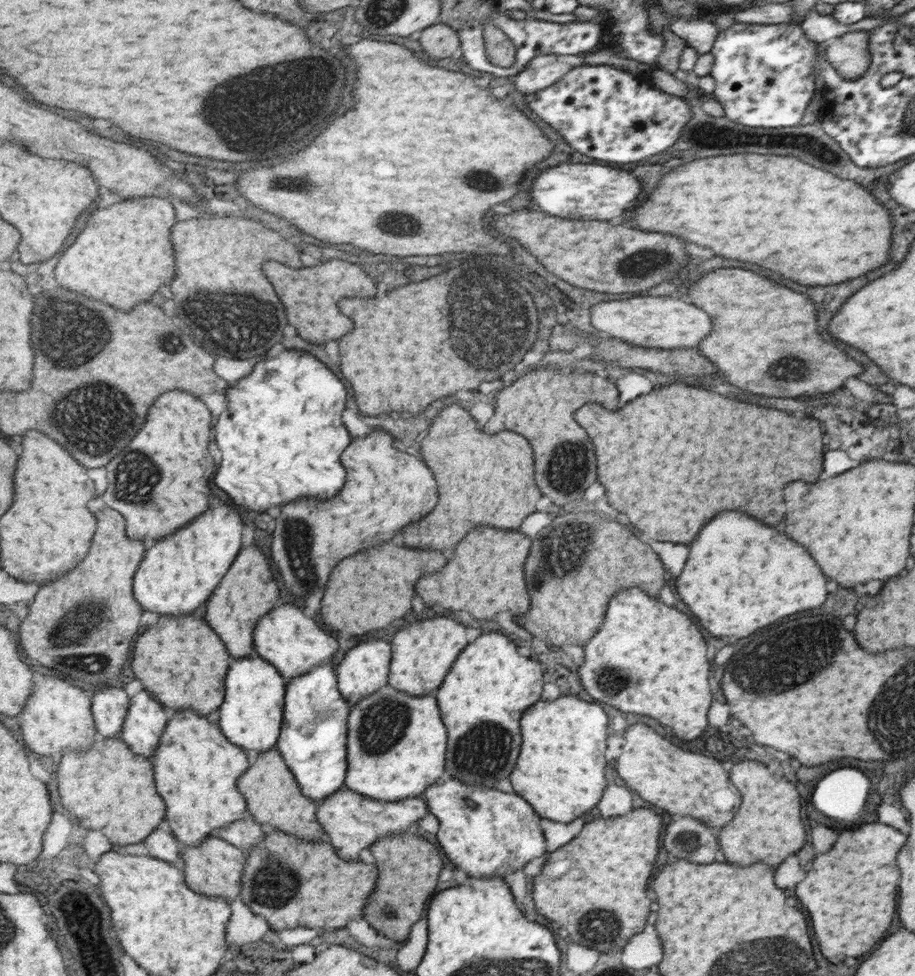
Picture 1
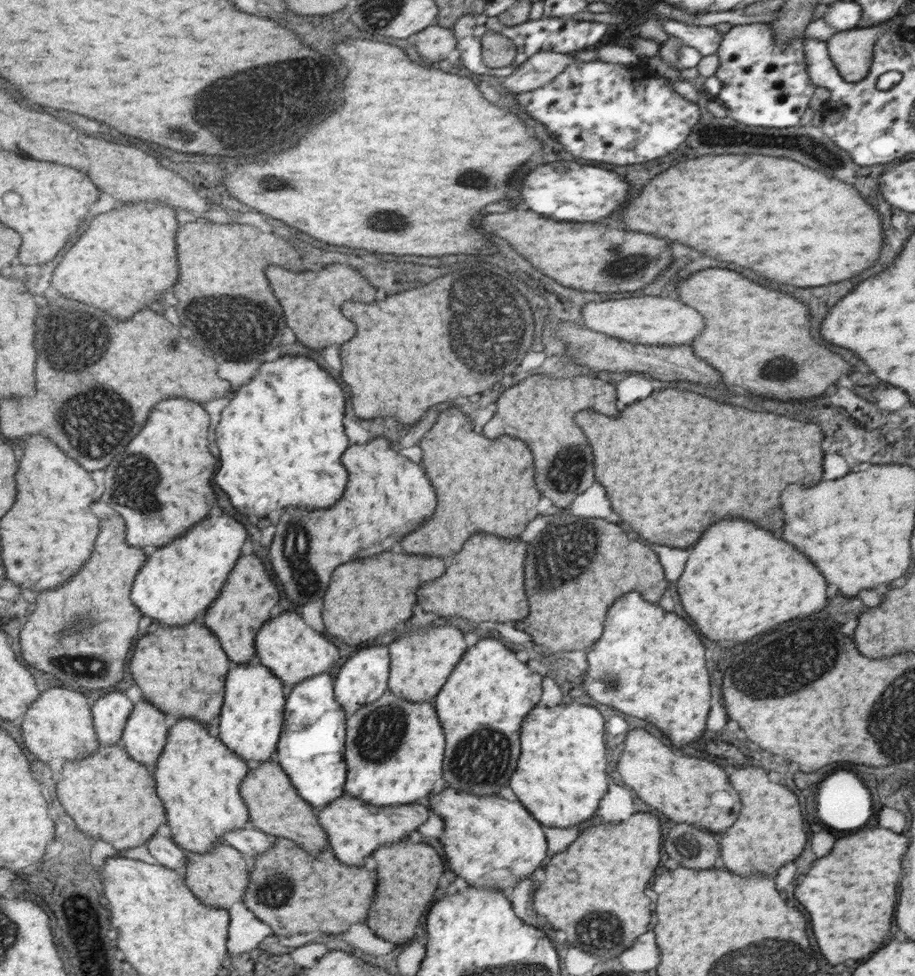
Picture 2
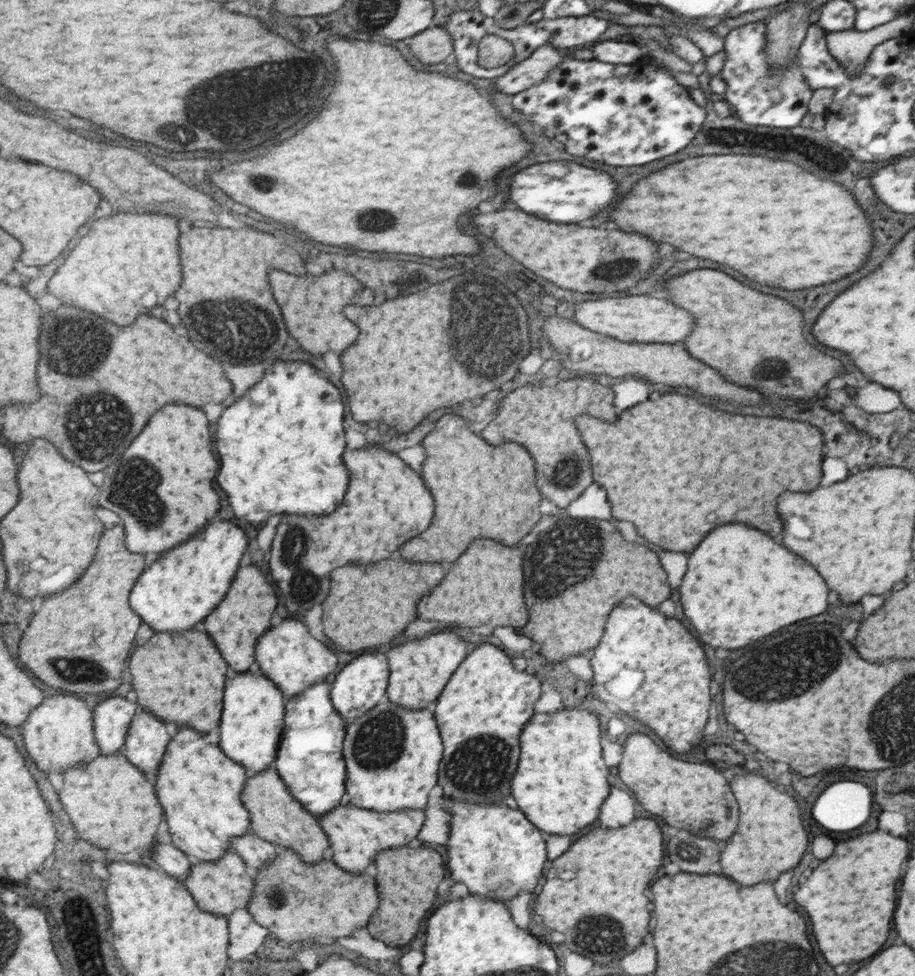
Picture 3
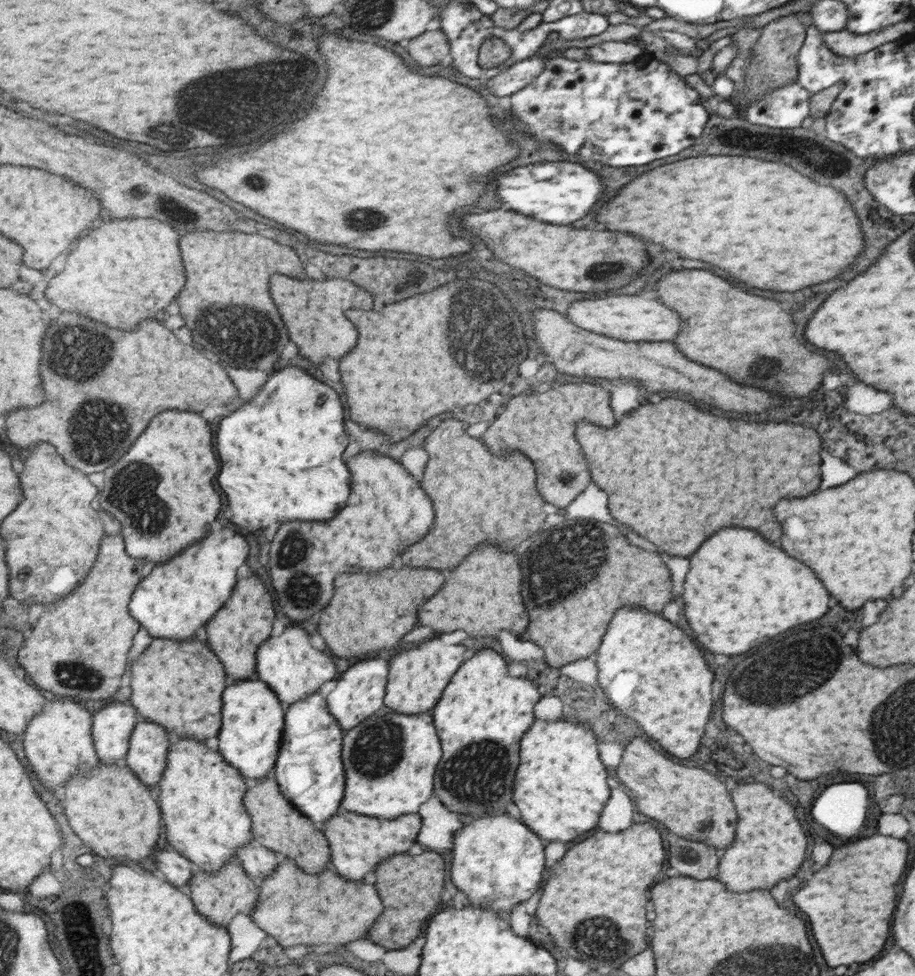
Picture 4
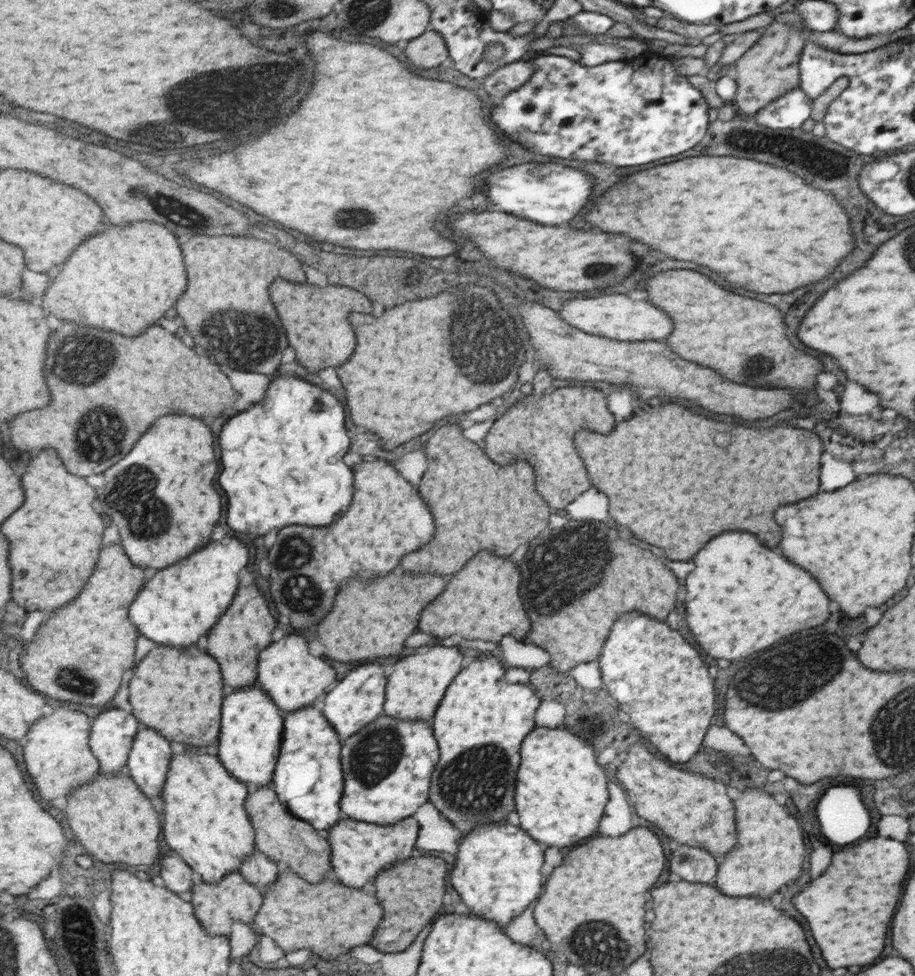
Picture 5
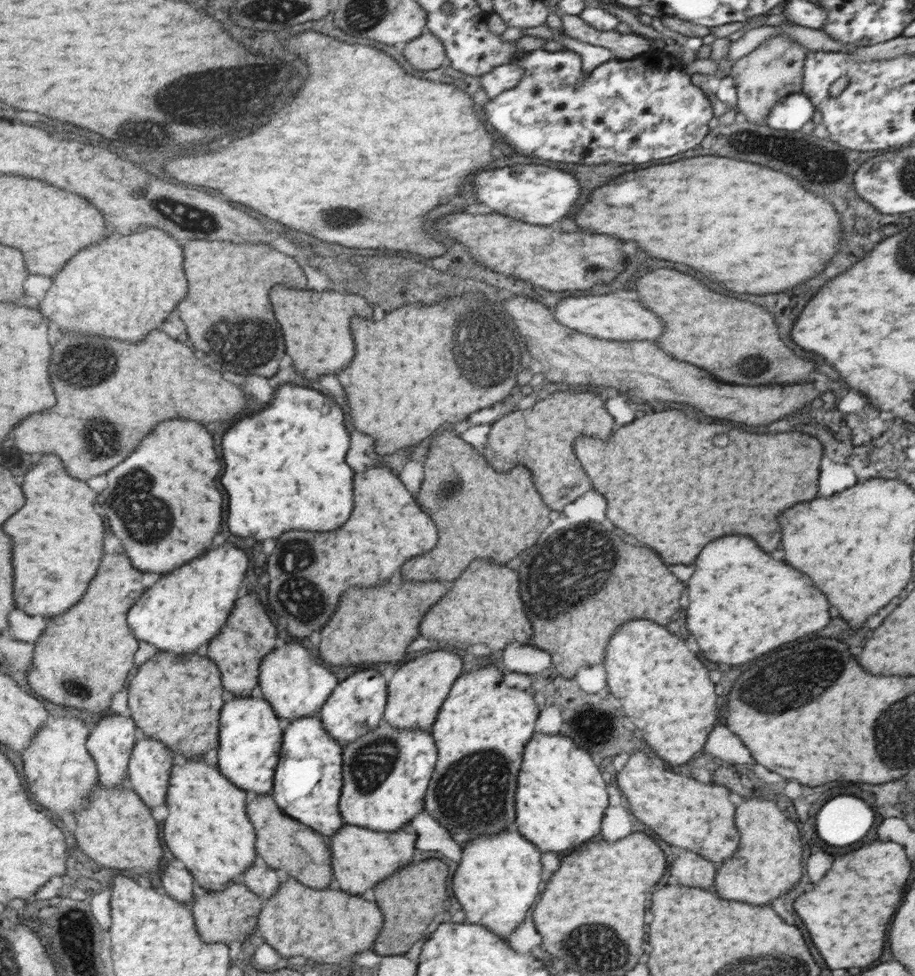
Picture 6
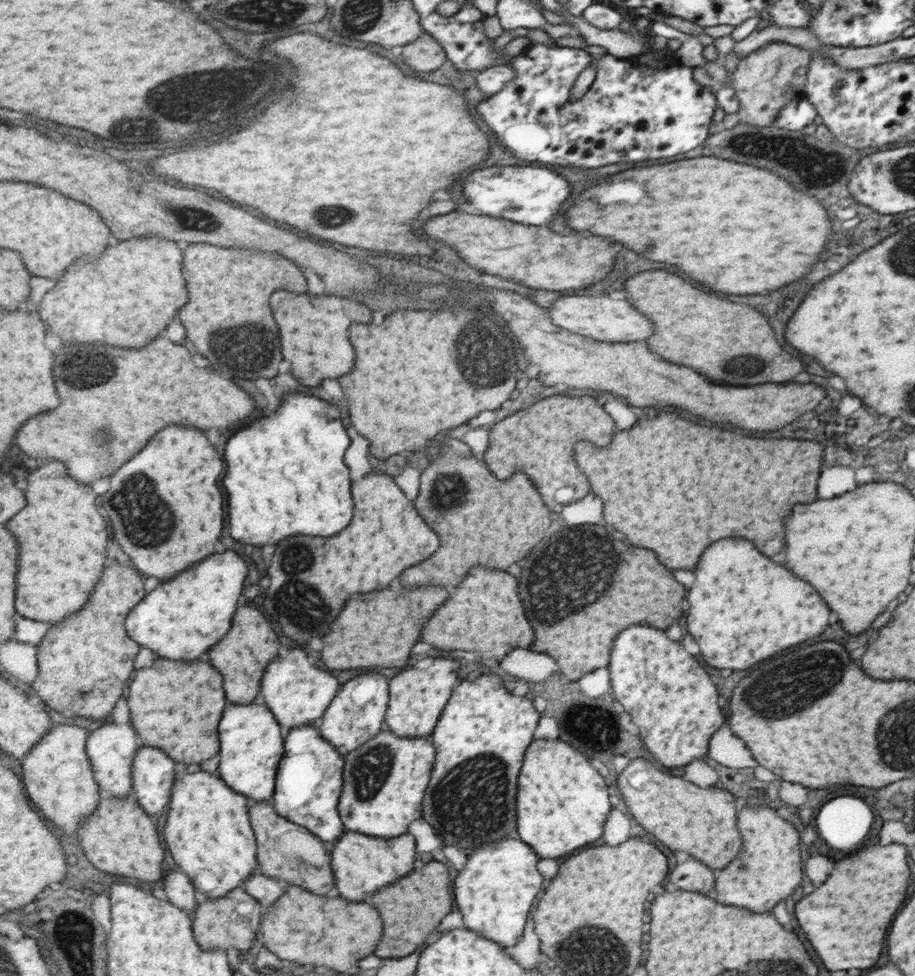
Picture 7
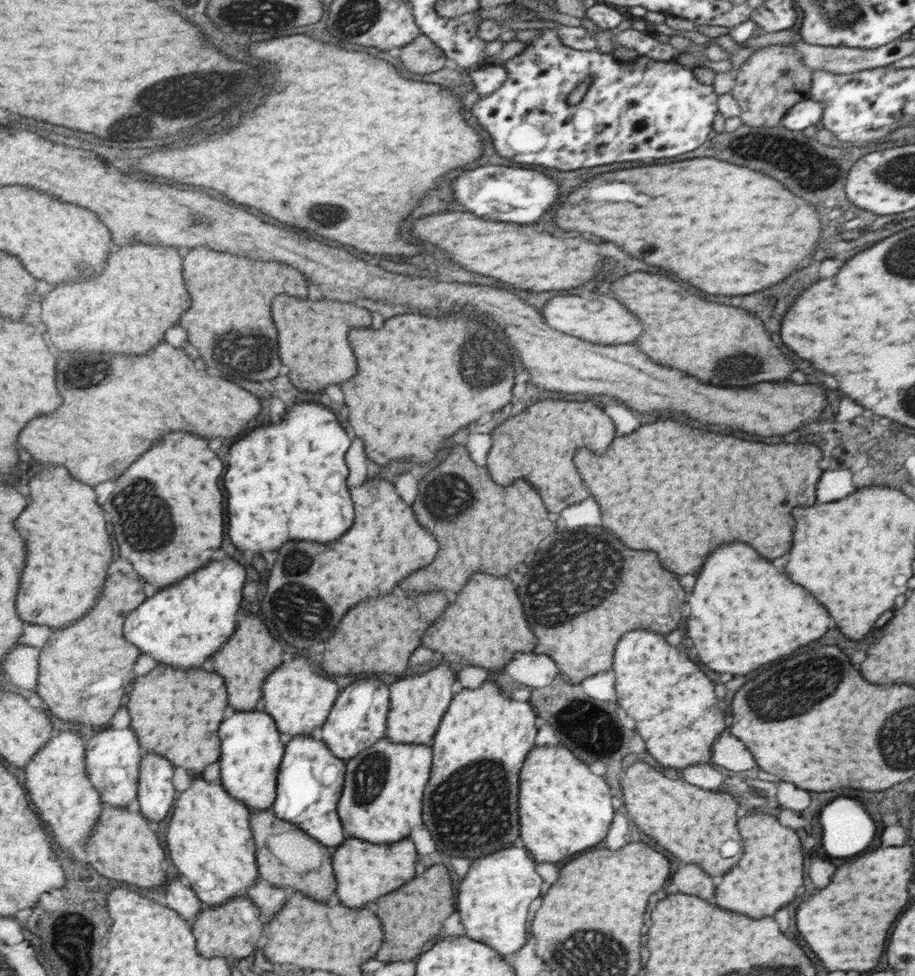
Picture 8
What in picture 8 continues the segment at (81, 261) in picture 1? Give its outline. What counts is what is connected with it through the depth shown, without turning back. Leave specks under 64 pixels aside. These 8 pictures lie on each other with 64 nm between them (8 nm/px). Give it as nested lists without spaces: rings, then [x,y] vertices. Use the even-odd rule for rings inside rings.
[[[131,243],[115,248],[102,274],[81,276],[80,282],[62,284],[44,297],[44,322],[54,334],[54,342],[64,352],[104,352],[104,354],[148,354],[166,340],[168,330],[180,324],[184,312],[192,308],[192,294],[185,277],[185,258],[177,246]]]

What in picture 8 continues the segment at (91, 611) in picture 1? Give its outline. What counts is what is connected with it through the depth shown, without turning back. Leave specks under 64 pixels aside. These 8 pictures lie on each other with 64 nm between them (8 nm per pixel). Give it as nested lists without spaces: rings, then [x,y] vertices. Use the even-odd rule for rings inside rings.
[[[124,572],[110,576],[106,592],[93,612],[85,616],[84,620],[80,620],[76,626],[70,626],[56,634],[53,633],[53,637],[42,648],[41,675],[37,691],[44,700],[44,704],[55,716],[64,718],[68,722],[78,722],[88,726],[111,726],[114,716],[124,706],[122,700],[128,692],[128,686],[136,678],[134,670],[142,654],[140,647],[126,640],[128,637],[124,636],[124,624],[128,616],[149,599],[148,594],[138,594],[142,586],[144,584],[140,580],[128,578],[128,574]]]

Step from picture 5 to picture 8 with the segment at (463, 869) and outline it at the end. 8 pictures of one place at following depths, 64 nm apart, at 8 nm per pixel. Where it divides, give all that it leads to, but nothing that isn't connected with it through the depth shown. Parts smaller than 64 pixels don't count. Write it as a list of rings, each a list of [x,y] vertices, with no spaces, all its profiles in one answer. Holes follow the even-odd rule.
[[[510,846],[478,858],[460,884],[458,912],[466,937],[493,946],[502,958],[518,952],[526,944],[528,908],[540,896],[541,874],[536,872],[534,858],[518,846]]]

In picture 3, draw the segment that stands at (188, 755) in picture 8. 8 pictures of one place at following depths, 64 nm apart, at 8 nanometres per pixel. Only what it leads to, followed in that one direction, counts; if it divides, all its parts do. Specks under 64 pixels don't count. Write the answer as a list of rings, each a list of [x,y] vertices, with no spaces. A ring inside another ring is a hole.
[[[158,632],[148,644],[144,644],[136,654],[130,665],[133,676],[133,686],[137,694],[137,700],[142,709],[154,712],[166,722],[176,722],[178,726],[194,724],[198,732],[212,732],[220,728],[222,724],[222,714],[224,714],[224,692],[226,692],[226,680],[230,674],[230,664],[224,660],[220,648],[214,644],[214,640],[206,632],[178,632],[174,634],[174,648],[178,652],[170,652],[170,634]]]

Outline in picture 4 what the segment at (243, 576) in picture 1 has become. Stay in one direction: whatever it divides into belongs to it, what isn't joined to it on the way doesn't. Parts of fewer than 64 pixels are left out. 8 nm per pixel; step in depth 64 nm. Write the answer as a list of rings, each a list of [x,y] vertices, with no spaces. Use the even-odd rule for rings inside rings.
[[[254,576],[240,580],[238,592],[234,592],[234,598],[218,616],[208,624],[208,634],[210,634],[210,644],[222,660],[226,660],[226,668],[230,668],[230,676],[234,680],[250,679],[259,668],[258,653],[260,646],[272,638],[274,632],[274,622],[276,622],[276,606],[274,606],[274,596],[266,588],[266,584]]]

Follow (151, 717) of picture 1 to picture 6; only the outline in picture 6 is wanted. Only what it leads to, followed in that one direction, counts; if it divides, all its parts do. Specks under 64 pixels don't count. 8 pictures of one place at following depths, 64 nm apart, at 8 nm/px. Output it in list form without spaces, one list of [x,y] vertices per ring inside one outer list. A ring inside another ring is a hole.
[[[140,736],[129,768],[129,784],[153,808],[168,802],[168,790],[174,770],[174,752],[162,742]]]

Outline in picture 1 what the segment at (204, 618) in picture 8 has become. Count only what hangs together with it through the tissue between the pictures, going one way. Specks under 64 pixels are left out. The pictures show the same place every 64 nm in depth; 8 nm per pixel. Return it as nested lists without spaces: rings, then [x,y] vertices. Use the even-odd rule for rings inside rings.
[[[222,502],[218,508],[212,508],[194,524],[168,536],[166,540],[158,542],[156,548],[148,551],[137,574],[138,600],[142,600],[142,606],[146,610],[158,614],[192,614],[210,600],[214,590],[222,584],[222,580],[234,566],[242,548],[244,518],[234,508]]]

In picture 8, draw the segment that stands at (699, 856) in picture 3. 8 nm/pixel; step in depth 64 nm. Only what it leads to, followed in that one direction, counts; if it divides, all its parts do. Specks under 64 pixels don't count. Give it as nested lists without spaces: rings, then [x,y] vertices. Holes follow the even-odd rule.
[[[694,864],[678,868],[678,872],[674,874],[672,884],[676,886],[678,892],[698,896],[702,900],[710,900],[714,896],[714,882],[712,882],[712,878],[708,874],[704,874]]]

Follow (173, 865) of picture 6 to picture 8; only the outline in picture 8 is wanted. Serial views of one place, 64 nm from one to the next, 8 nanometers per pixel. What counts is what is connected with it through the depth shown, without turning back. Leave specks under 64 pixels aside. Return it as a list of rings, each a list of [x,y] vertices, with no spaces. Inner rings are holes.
[[[180,875],[169,884],[164,899],[170,908],[182,912],[186,920],[196,920],[206,907],[198,898],[198,894],[190,886],[186,886],[184,880],[180,880]]]

